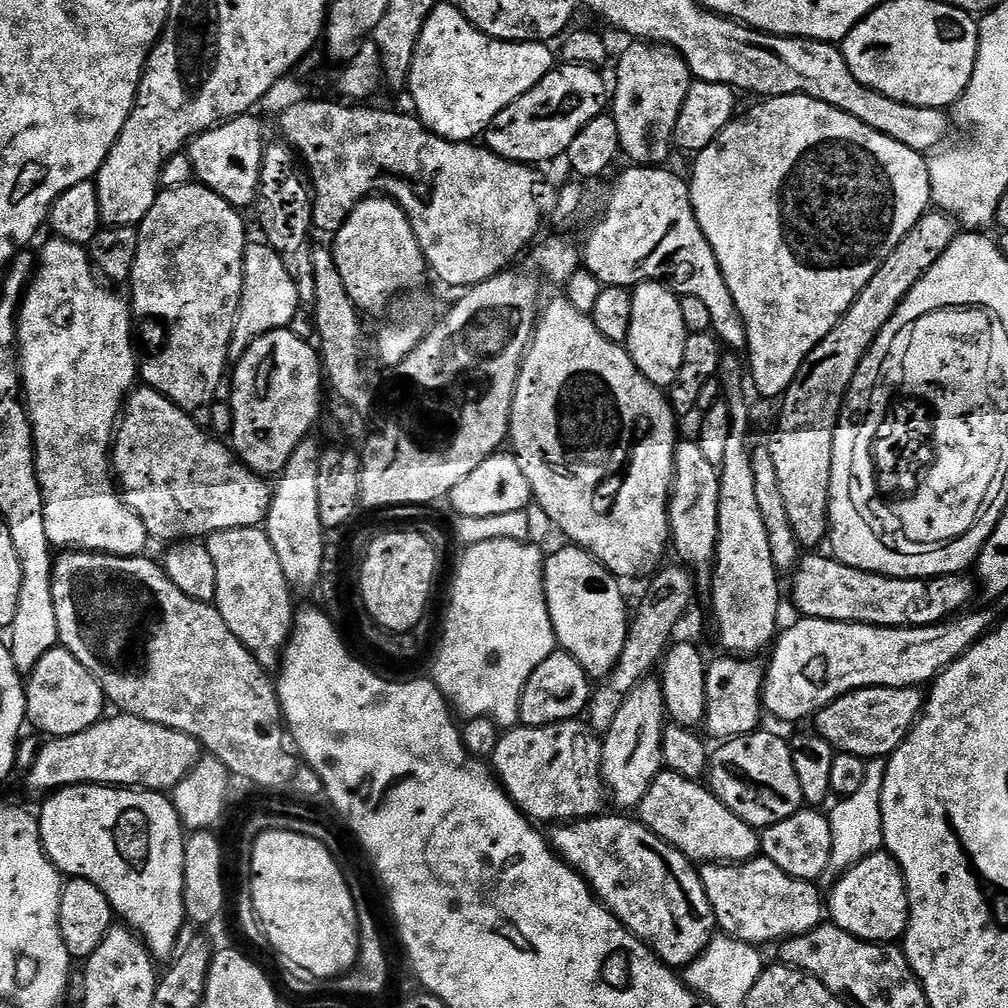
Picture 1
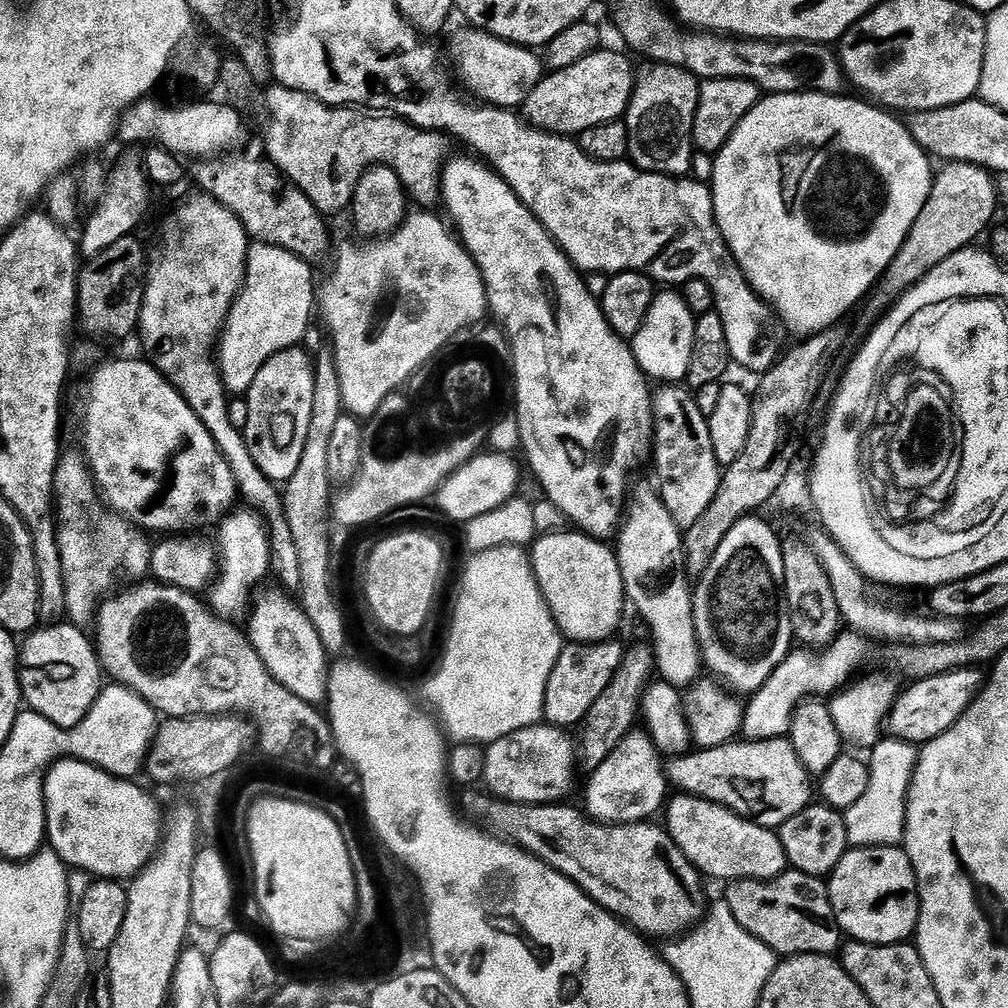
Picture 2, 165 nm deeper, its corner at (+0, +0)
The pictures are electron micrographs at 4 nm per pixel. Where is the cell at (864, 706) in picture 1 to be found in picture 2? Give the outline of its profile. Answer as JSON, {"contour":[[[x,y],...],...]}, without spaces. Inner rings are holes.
{"contour":[[[975,667],[957,668],[954,672],[940,672],[936,676],[925,676],[915,681],[908,689],[901,691],[896,700],[895,707],[892,708],[891,715],[888,716],[886,725],[887,731],[897,740],[905,740],[907,744],[923,746],[930,740],[937,740],[946,730],[950,730],[964,717],[964,713],[977,703],[982,689],[986,684],[986,676],[980,673]]]}

